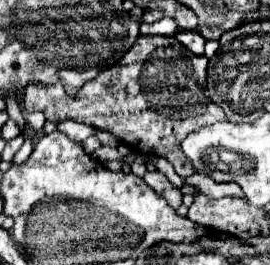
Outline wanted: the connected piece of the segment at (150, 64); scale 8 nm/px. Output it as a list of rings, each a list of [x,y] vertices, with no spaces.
[[[141,35],[117,65],[85,83],[75,99],[69,97],[61,85],[27,85],[25,111],[45,113],[47,121],[53,123],[73,119],[95,129],[105,129],[121,143],[141,153],[163,155],[181,177],[189,177],[195,173],[195,167],[191,159],[183,155],[181,141],[207,125],[227,119],[223,109],[211,101],[207,89],[207,63],[209,59],[205,55],[191,55],[175,37]]]

